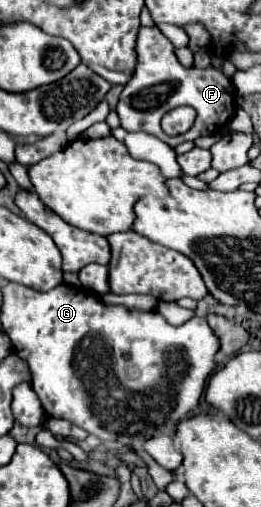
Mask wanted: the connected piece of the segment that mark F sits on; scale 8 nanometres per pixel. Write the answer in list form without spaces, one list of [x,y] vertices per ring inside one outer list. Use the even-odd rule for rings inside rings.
[[[157,26],[153,28],[141,28],[137,38],[137,68],[133,78],[127,82],[119,96],[117,114],[121,120],[121,126],[129,132],[147,132],[157,138],[161,138],[165,144],[175,148],[181,142],[195,140],[199,136],[215,134],[219,132],[235,114],[235,88],[231,80],[219,70],[223,64],[223,56],[213,54],[213,62],[209,68],[185,68],[179,64],[175,56],[175,48],[171,42],[159,32]],[[177,106],[193,106],[197,110],[197,118],[193,128],[187,134],[181,136],[167,136],[161,130],[161,118],[171,108]]]

